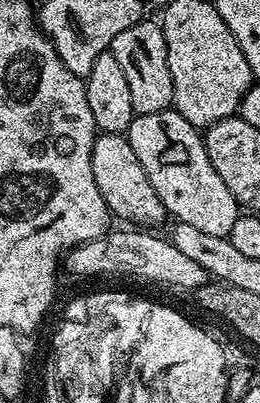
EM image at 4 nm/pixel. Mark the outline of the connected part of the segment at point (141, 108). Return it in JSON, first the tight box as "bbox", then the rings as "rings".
{"bbox":[110,18,173,116],"rings":[[[150,18],[138,20],[129,30],[121,30],[113,38],[110,49],[113,58],[125,73],[125,82],[129,82],[129,95],[136,116],[166,112],[172,107],[173,78],[169,74],[169,58],[165,46],[165,34],[162,23],[155,24]]]}

